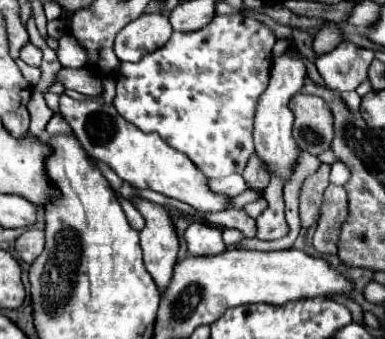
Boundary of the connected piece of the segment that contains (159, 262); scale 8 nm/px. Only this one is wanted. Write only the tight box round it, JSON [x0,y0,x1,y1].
[132,197,180,295]

